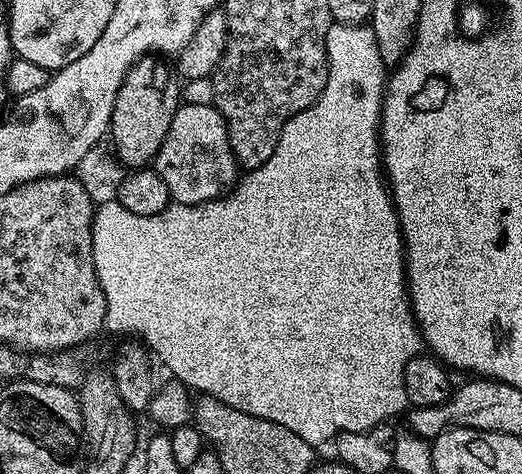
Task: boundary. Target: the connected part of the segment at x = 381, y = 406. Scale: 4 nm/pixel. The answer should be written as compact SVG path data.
M331 23L326 39L326 53L329 58L328 82L321 92L320 98L313 106L300 114L294 115L285 123L284 130L281 131L280 138L277 140L276 150L268 162L261 164L260 167L247 171L239 179L236 187L225 198L209 200L203 204L176 204L171 203L169 208L165 208L160 214L151 216L141 216L132 214L132 210L124 210L124 206L118 204L117 199L110 198L107 204L99 203L94 209L94 229L92 230L92 254L94 255L94 265L96 266L96 278L104 290L104 302L106 303L106 323L107 329L111 328L114 332L135 332L141 343L156 357L157 363L170 371L169 375L173 379L186 385L195 393L211 396L236 410L244 410L244 414L256 414L256 418L268 418L268 422L276 422L276 426L285 426L287 430L292 430L292 434L300 434L304 442L321 446L329 445L341 432L359 432L375 428L378 424L393 421L393 416L401 417L407 411L408 401L404 390L404 370L413 356L419 355L423 351L424 341L422 331L418 329L418 324L414 320L414 312L410 308L410 294L406 287L406 249L402 243L402 227L398 221L398 212L394 208L394 201L390 198L390 189L385 181L385 173L381 158L381 120L383 98L385 96L385 86L388 79L388 68L380 57L379 44L376 42L375 31L368 24L340 24Z

